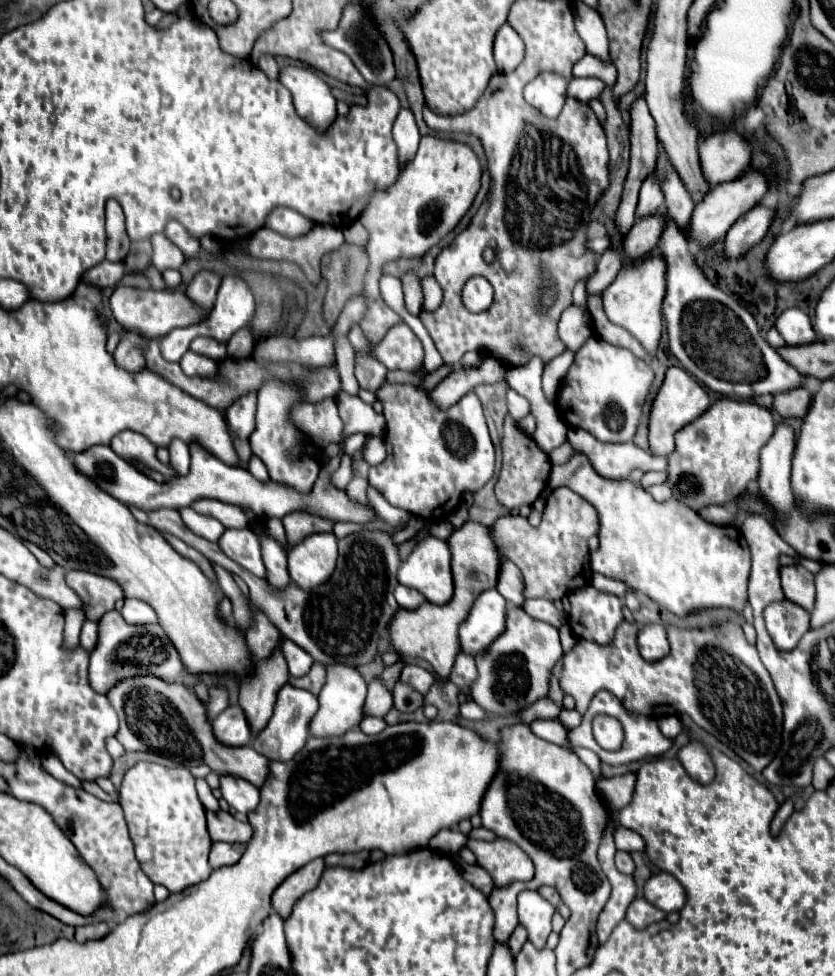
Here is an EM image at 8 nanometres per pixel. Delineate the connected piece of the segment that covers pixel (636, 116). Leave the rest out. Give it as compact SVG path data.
M638 98L632 106L632 130L630 130L630 142L632 142L632 150L630 150L630 172L628 172L628 178L626 178L626 184L624 184L624 194L622 194L622 202L620 202L620 208L616 212L616 226L622 234L626 234L636 216L636 204L638 204L638 192L640 192L640 186L642 182L646 180L646 176L650 172L654 172L656 168L656 160L658 160L658 140L654 136L654 122L652 122L652 116L646 108L646 98Z

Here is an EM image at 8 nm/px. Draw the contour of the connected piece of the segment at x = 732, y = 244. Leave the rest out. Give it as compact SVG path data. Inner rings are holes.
M762 204L754 206L750 212L746 212L726 234L724 240L724 254L728 258L742 256L750 246L758 244L764 234L768 232L772 220L776 216L776 208L766 208Z

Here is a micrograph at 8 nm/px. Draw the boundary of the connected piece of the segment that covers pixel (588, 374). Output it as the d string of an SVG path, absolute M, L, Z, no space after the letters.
M590 336L576 352L576 360L560 384L556 410L568 426L582 428L602 442L628 442L636 434L652 380L654 372L644 360L638 360L626 348L604 344L604 340Z

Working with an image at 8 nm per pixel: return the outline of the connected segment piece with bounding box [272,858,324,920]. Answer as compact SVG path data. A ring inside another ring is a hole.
M318 858L300 868L298 872L294 872L292 876L288 876L272 894L274 912L286 920L292 912L294 902L318 886L322 872L324 872L324 860Z

